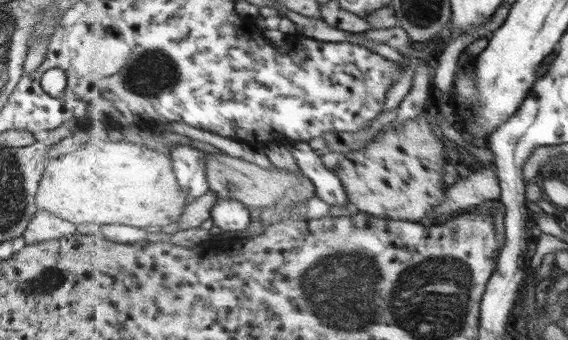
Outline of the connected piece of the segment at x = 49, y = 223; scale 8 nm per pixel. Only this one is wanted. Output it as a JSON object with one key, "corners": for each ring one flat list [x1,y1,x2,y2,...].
{"corners":[[37,210,30,218,28,225,21,234,26,245,39,243,45,240,65,237,79,229,70,222,56,218,48,212]]}

